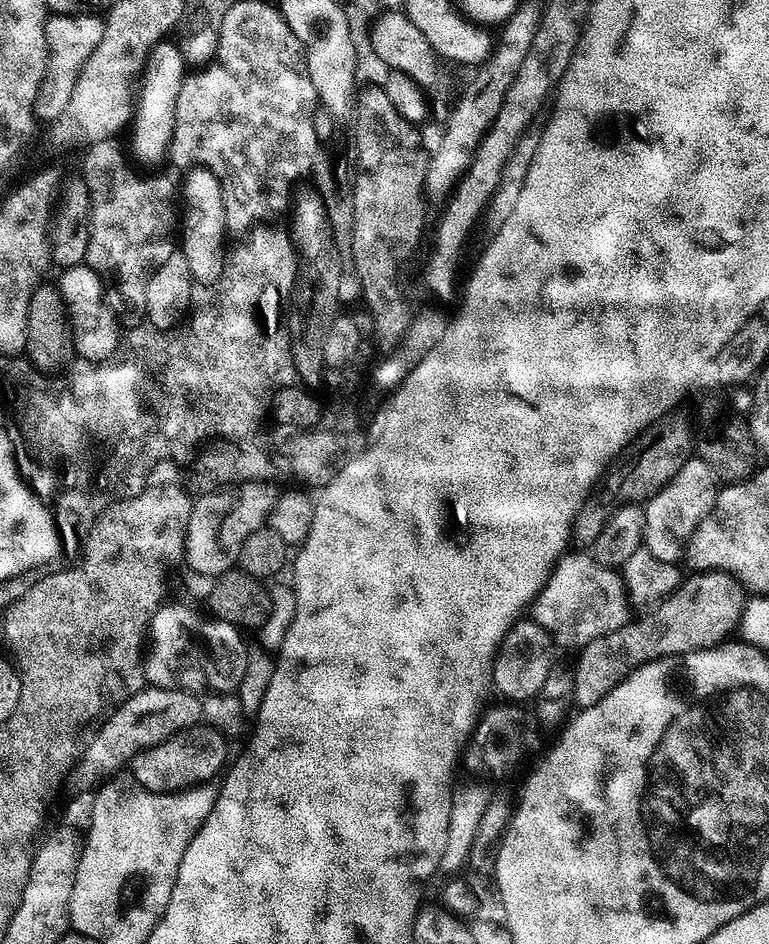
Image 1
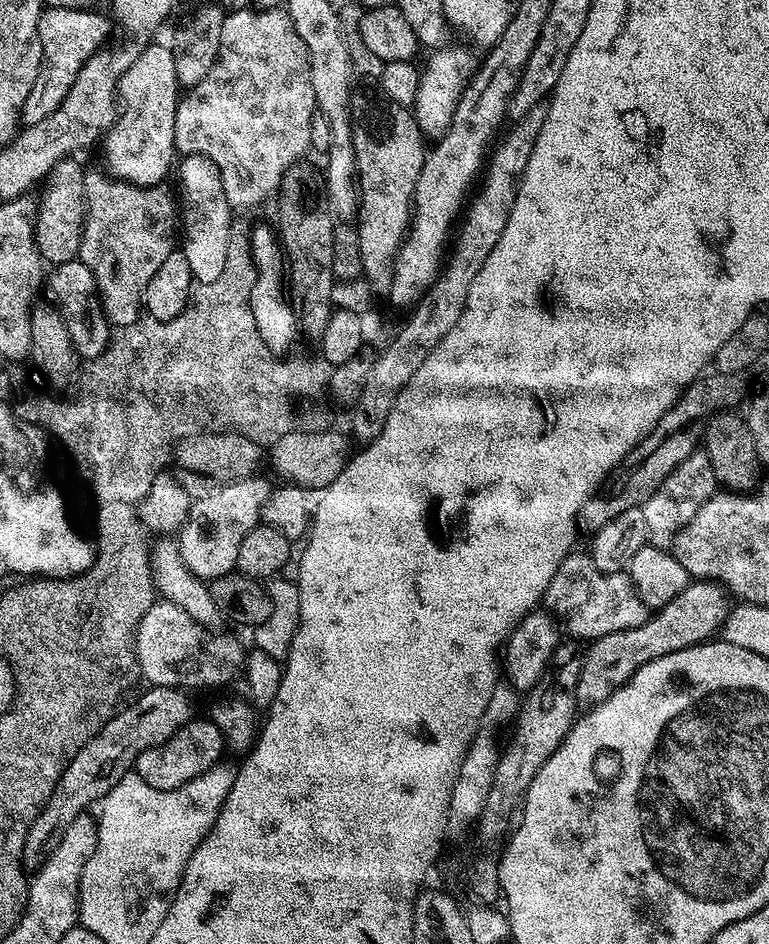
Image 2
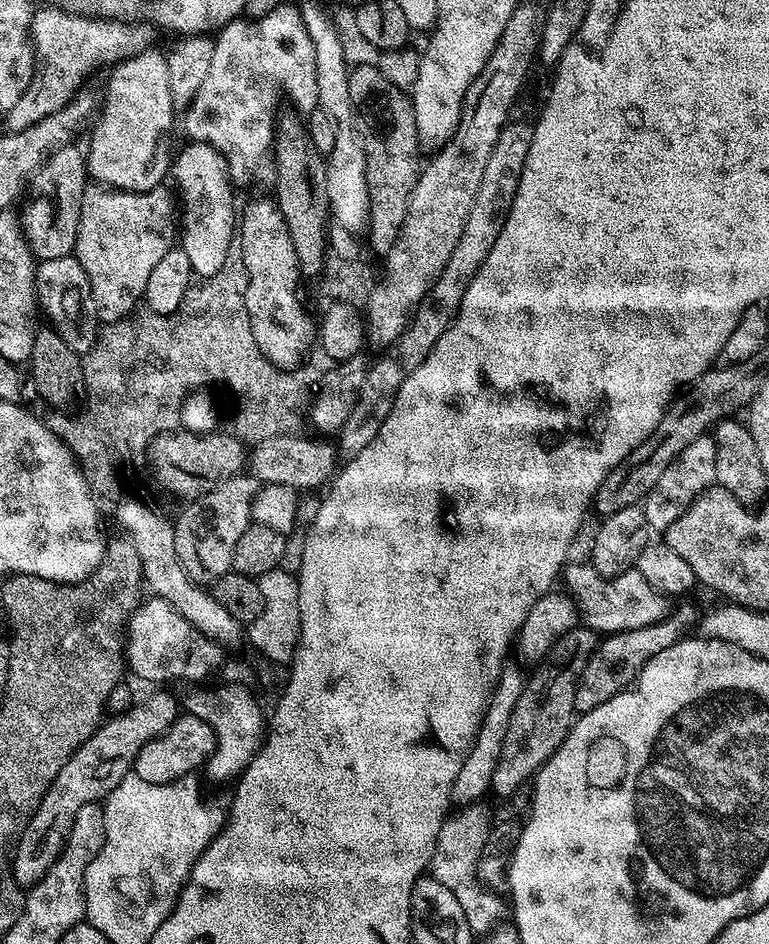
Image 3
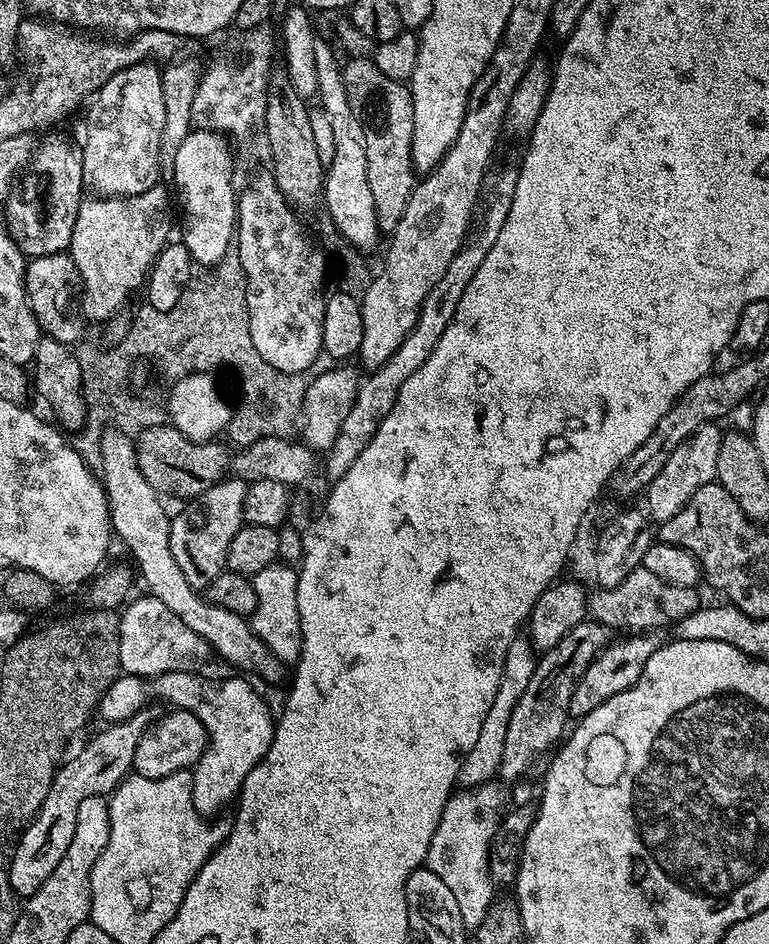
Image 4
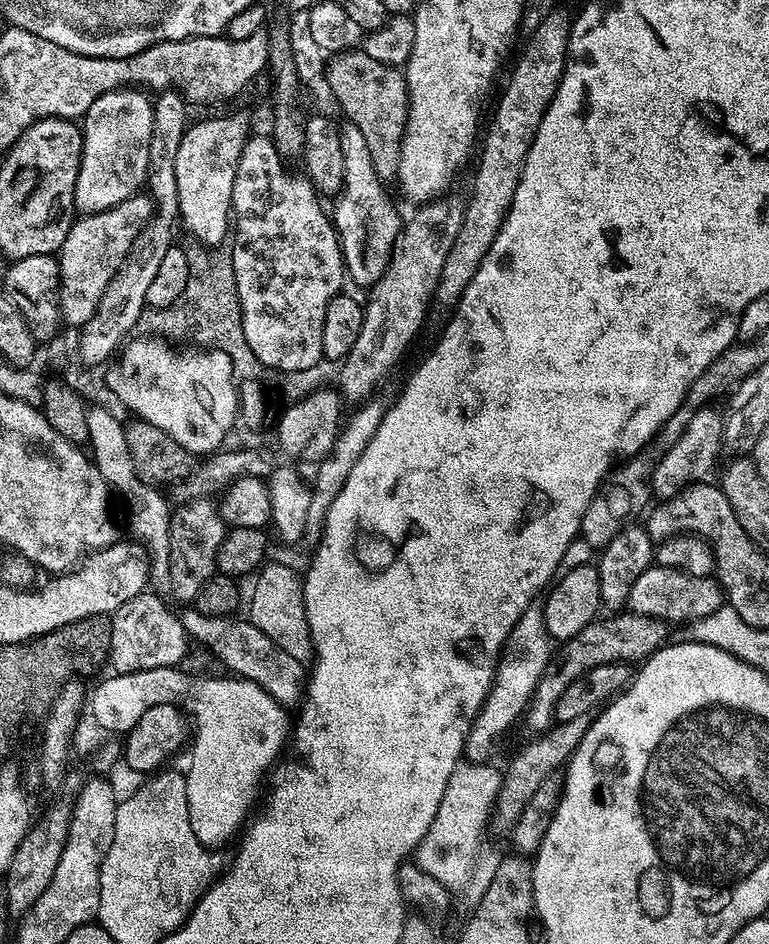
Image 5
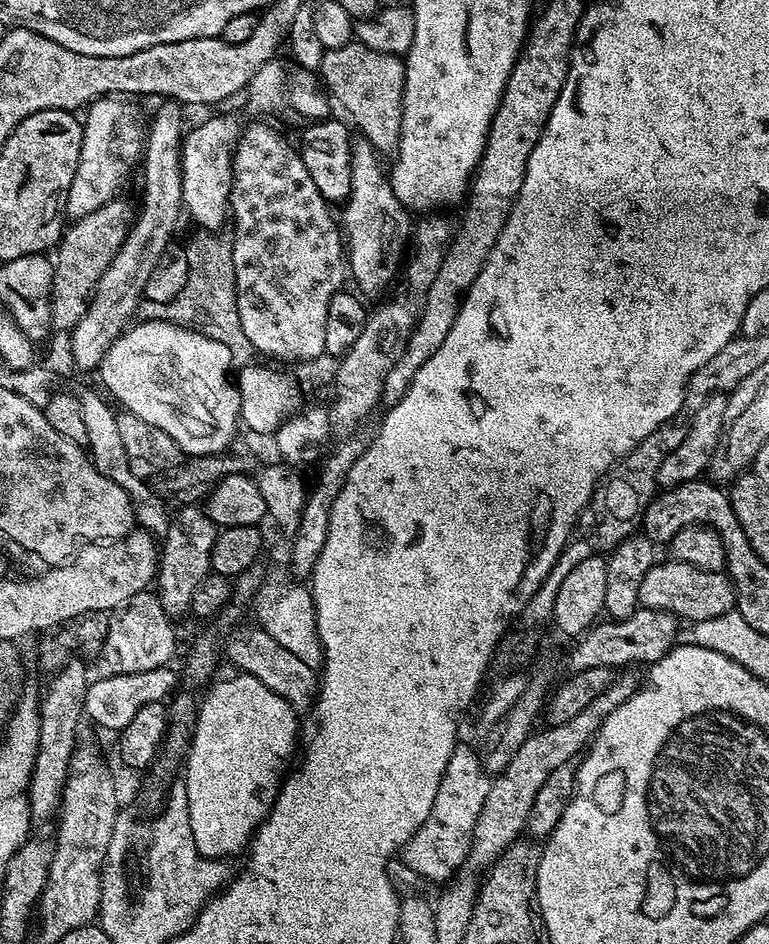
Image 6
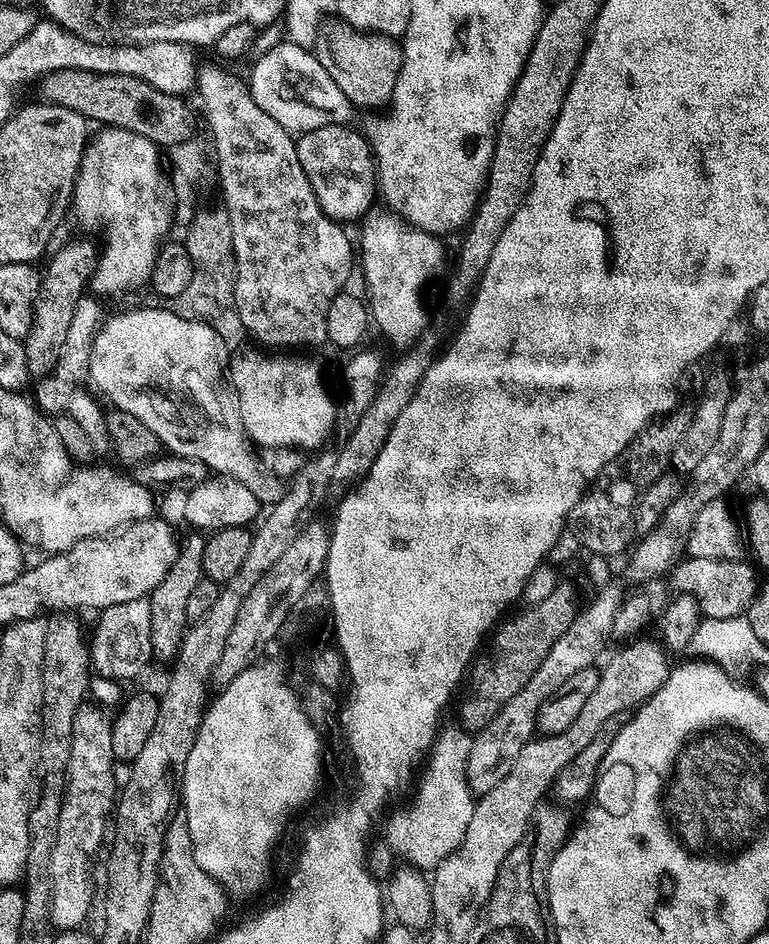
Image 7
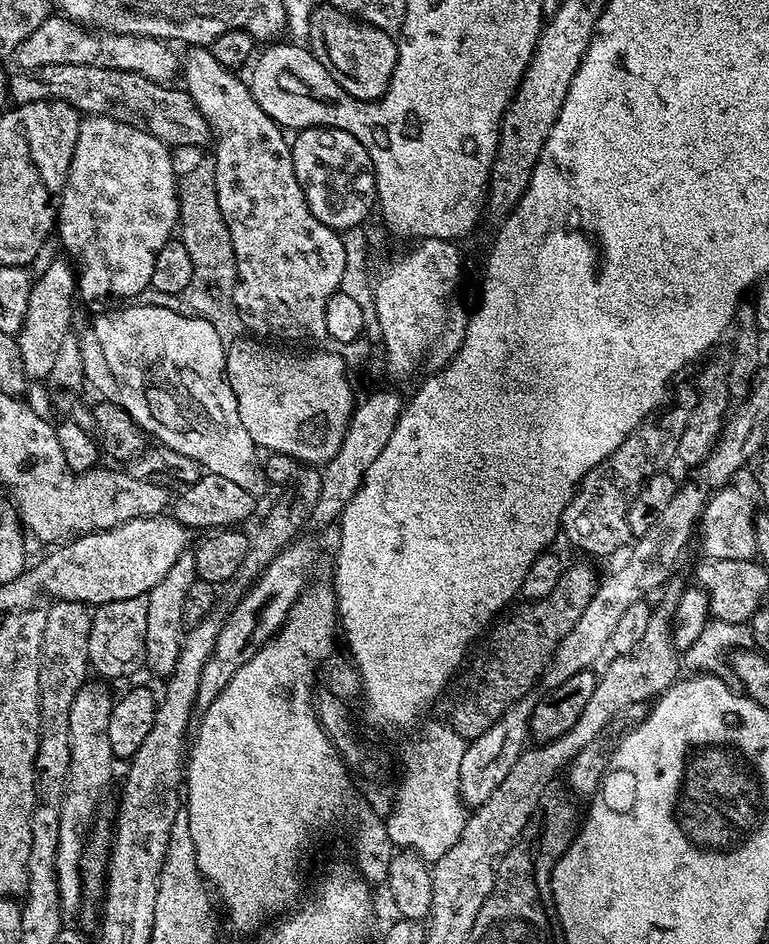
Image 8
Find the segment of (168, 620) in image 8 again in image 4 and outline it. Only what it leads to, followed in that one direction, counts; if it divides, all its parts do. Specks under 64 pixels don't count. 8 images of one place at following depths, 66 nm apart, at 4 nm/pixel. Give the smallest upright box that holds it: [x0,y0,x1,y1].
[170,478,248,590]

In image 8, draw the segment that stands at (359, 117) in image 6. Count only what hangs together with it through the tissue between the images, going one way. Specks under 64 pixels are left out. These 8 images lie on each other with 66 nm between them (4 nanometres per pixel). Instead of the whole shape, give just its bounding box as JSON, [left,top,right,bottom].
[307,2,398,100]

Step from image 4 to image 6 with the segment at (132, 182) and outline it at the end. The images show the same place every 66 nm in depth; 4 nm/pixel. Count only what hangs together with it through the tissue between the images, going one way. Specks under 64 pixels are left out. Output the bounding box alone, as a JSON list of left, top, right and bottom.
[66,94,146,221]

